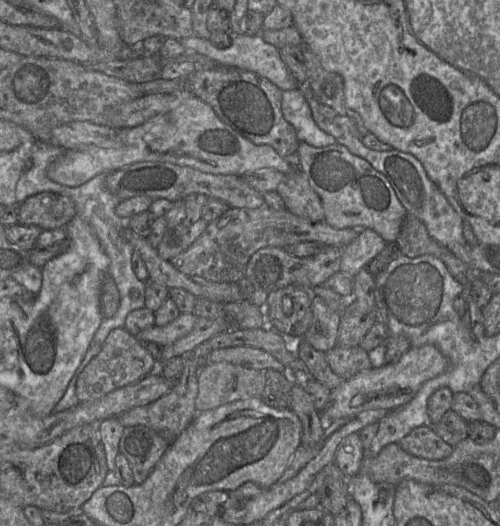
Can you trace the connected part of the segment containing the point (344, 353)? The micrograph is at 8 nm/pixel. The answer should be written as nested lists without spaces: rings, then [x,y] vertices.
[[[360,345],[353,347],[336,346],[325,354],[333,372],[343,379],[372,368],[368,352]]]

